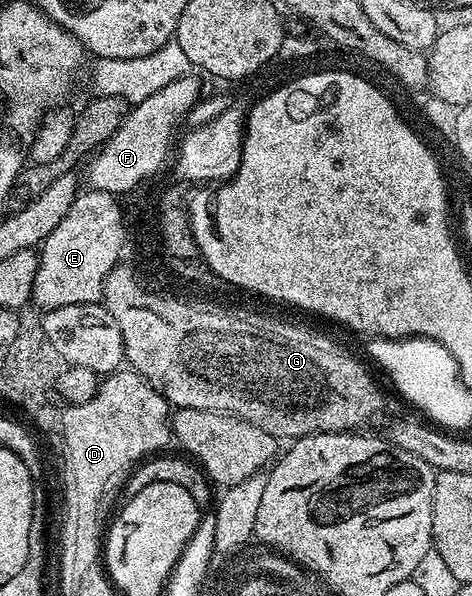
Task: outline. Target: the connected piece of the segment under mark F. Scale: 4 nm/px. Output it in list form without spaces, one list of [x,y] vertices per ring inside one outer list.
[[[192,74],[179,77],[171,81],[171,85],[163,85],[159,93],[151,93],[147,101],[139,101],[128,108],[118,131],[88,160],[88,186],[92,190],[124,196],[124,191],[135,190],[144,179],[151,178],[164,165],[165,158],[169,155],[169,146],[172,143],[172,147],[174,146],[173,134],[176,133],[181,118],[197,107],[197,98],[201,95],[201,83],[193,78]]]

